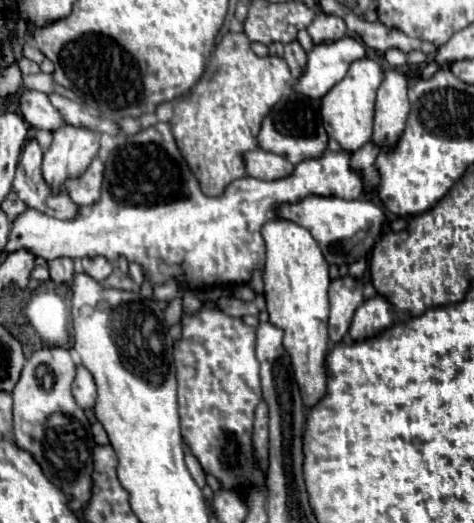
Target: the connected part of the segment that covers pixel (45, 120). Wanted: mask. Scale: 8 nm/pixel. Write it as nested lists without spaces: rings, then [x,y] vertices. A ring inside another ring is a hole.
[[[24,90],[20,94],[20,112],[24,120],[34,128],[54,132],[54,128],[60,128],[64,124],[62,116],[58,116],[58,110],[50,104],[48,96],[38,90]]]

